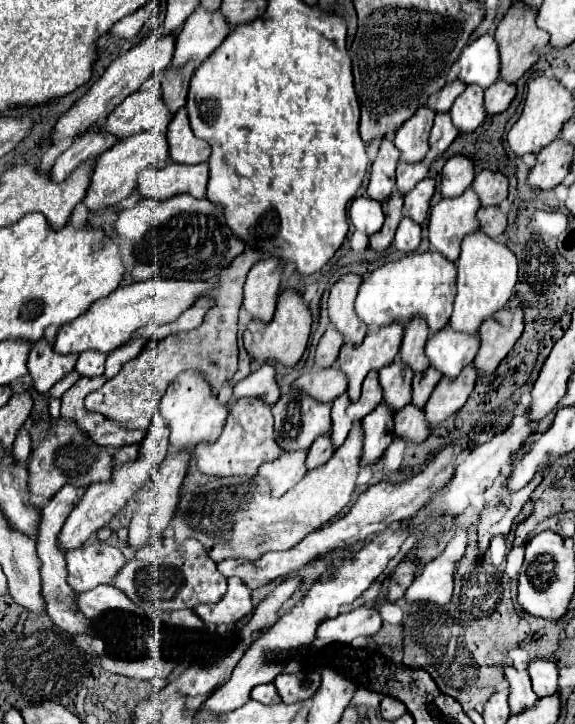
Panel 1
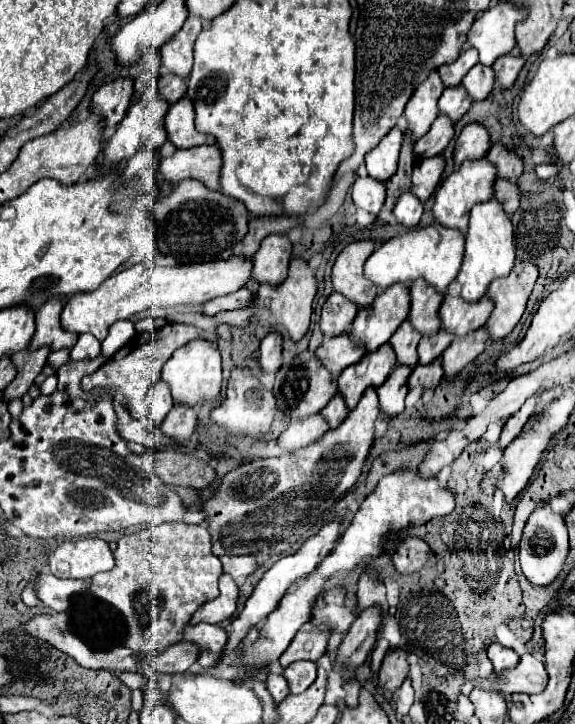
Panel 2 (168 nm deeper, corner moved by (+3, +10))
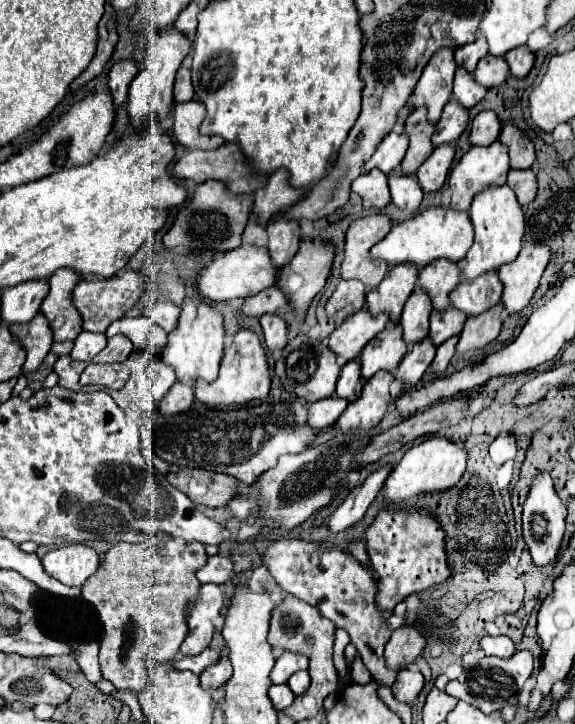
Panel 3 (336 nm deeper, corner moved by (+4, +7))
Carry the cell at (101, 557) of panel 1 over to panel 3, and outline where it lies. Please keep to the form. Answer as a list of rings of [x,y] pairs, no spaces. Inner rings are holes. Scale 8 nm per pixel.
[[[77,543],[49,551],[41,563],[47,575],[55,577],[63,585],[79,587],[97,571],[99,555],[91,547]]]

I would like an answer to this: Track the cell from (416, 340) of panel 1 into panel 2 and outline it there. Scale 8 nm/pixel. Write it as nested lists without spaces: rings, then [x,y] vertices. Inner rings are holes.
[[[414,282],[414,286],[410,286],[410,298],[410,324],[420,336],[432,338],[440,330],[438,306],[442,304],[444,296],[434,294],[434,288],[426,286],[426,282]]]

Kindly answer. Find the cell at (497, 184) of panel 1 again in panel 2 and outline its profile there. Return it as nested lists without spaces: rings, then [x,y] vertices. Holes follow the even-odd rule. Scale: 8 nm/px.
[[[494,144],[488,150],[486,160],[496,166],[496,178],[506,178],[506,180],[512,180],[514,182],[522,174],[522,160],[516,158],[514,154],[510,154],[500,144]]]

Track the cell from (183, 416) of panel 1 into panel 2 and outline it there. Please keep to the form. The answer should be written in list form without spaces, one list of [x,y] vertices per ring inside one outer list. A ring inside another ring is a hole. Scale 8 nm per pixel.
[[[194,340],[186,346],[178,348],[172,358],[162,368],[162,380],[170,386],[174,404],[178,406],[204,406],[216,404],[222,388],[222,368],[220,368],[220,352],[206,340]]]

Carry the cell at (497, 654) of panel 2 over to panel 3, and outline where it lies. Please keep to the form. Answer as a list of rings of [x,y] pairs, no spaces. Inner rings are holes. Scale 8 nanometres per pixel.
[[[499,635],[499,637],[483,637],[481,639],[481,649],[485,655],[497,655],[497,657],[511,657],[515,651],[515,645],[509,637]]]

